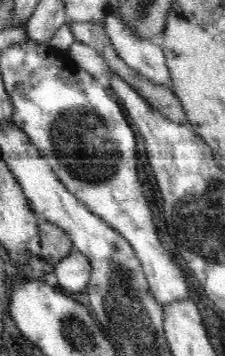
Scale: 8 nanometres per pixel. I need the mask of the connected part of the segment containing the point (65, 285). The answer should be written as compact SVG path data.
M71 252L54 265L54 274L62 292L75 297L84 294L92 274L90 259L82 253Z

